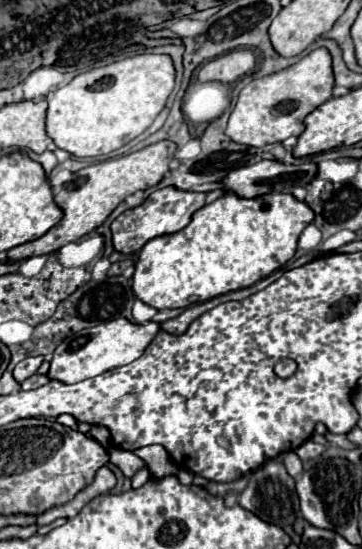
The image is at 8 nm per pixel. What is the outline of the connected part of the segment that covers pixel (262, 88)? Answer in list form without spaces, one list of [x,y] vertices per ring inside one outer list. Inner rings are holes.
[[[323,47],[313,49],[295,65],[285,67],[267,77],[253,79],[249,85],[245,85],[231,111],[225,135],[231,137],[235,143],[251,147],[281,143],[291,135],[301,135],[305,129],[303,125],[305,115],[317,109],[327,99],[331,99],[333,85],[335,81],[333,81],[331,53]]]

